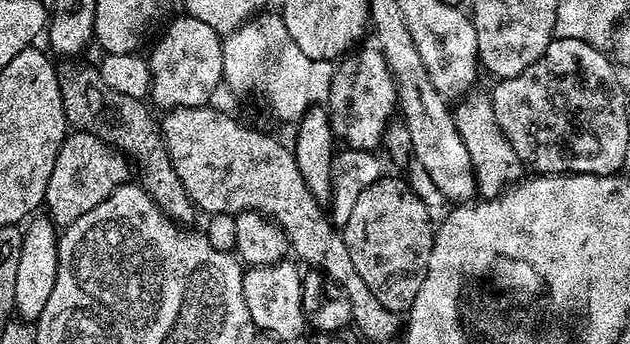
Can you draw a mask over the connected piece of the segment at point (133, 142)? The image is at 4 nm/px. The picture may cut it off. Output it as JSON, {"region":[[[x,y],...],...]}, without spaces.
{"region":[[[73,61],[71,65],[58,70],[60,93],[63,97],[63,109],[66,124],[76,131],[91,133],[99,137],[109,146],[128,155],[132,160],[138,184],[161,207],[171,219],[185,225],[191,225],[197,210],[193,200],[186,193],[185,186],[179,181],[170,155],[166,151],[161,136],[160,124],[154,119],[150,106],[142,99],[133,98],[115,89],[103,81],[100,70],[96,66],[83,65]]]}

